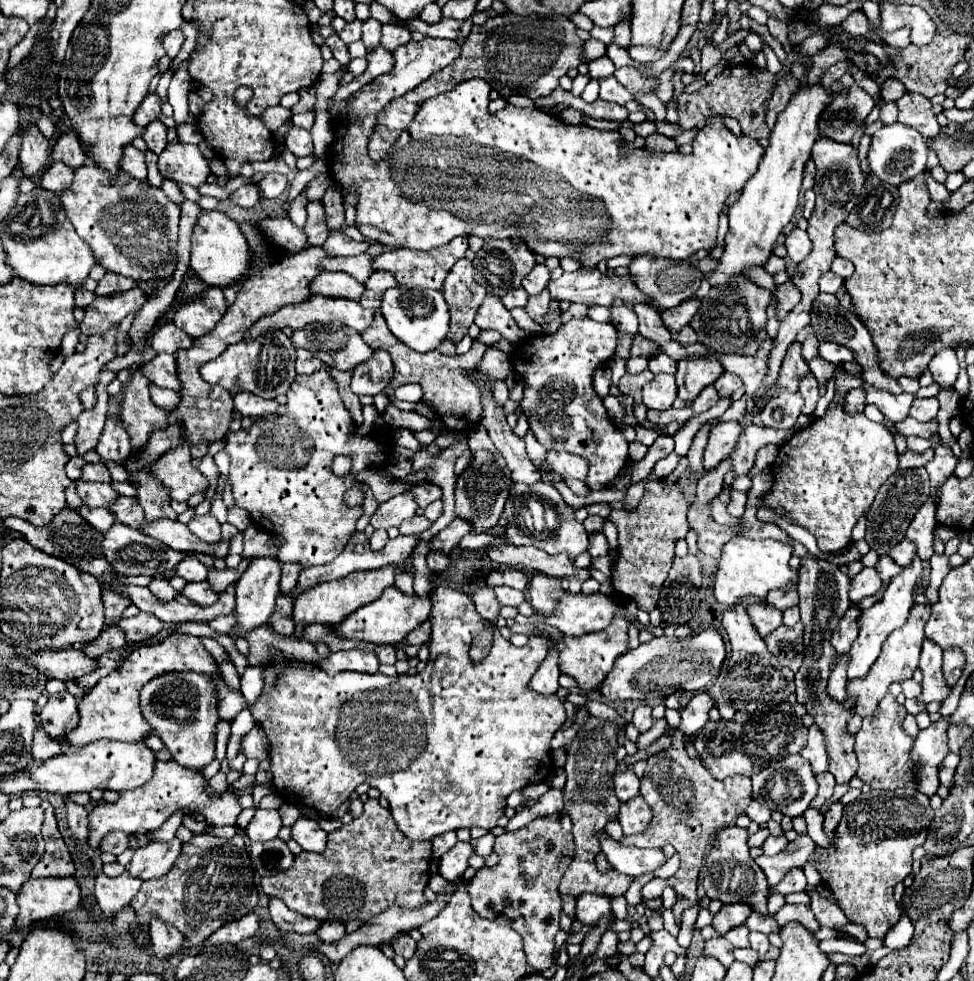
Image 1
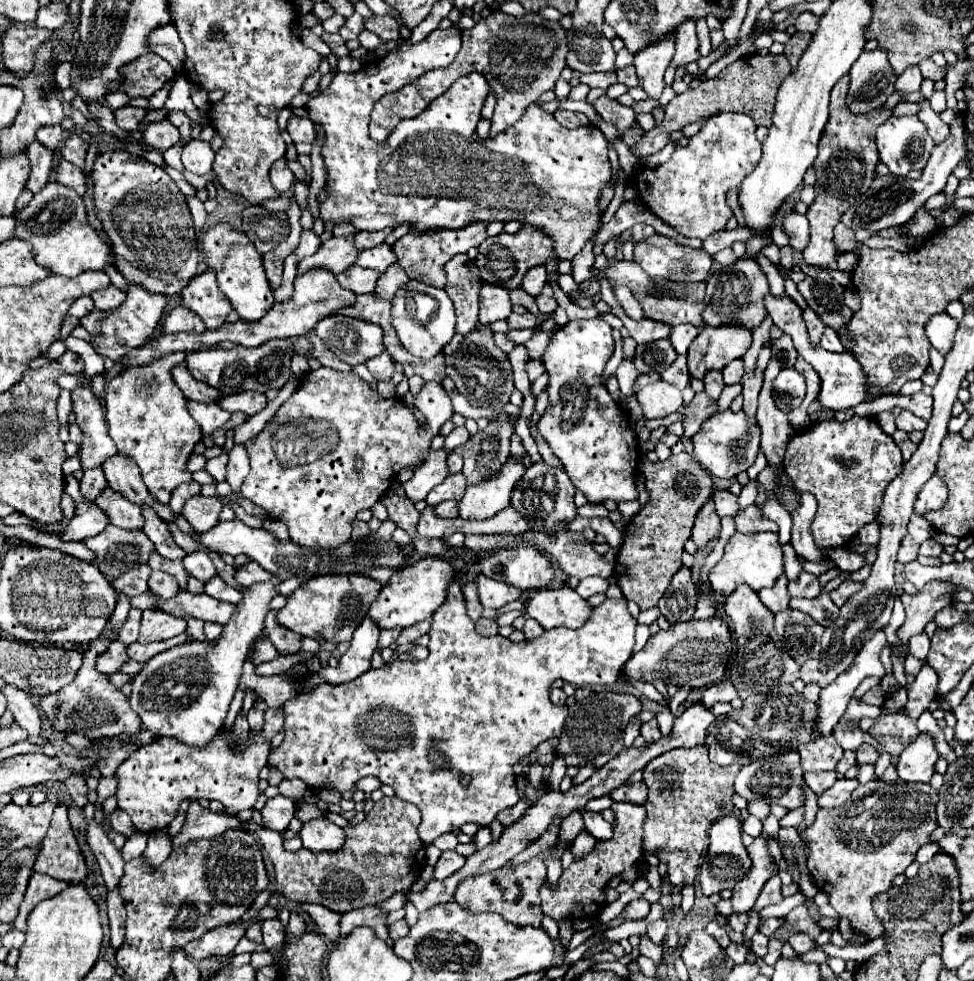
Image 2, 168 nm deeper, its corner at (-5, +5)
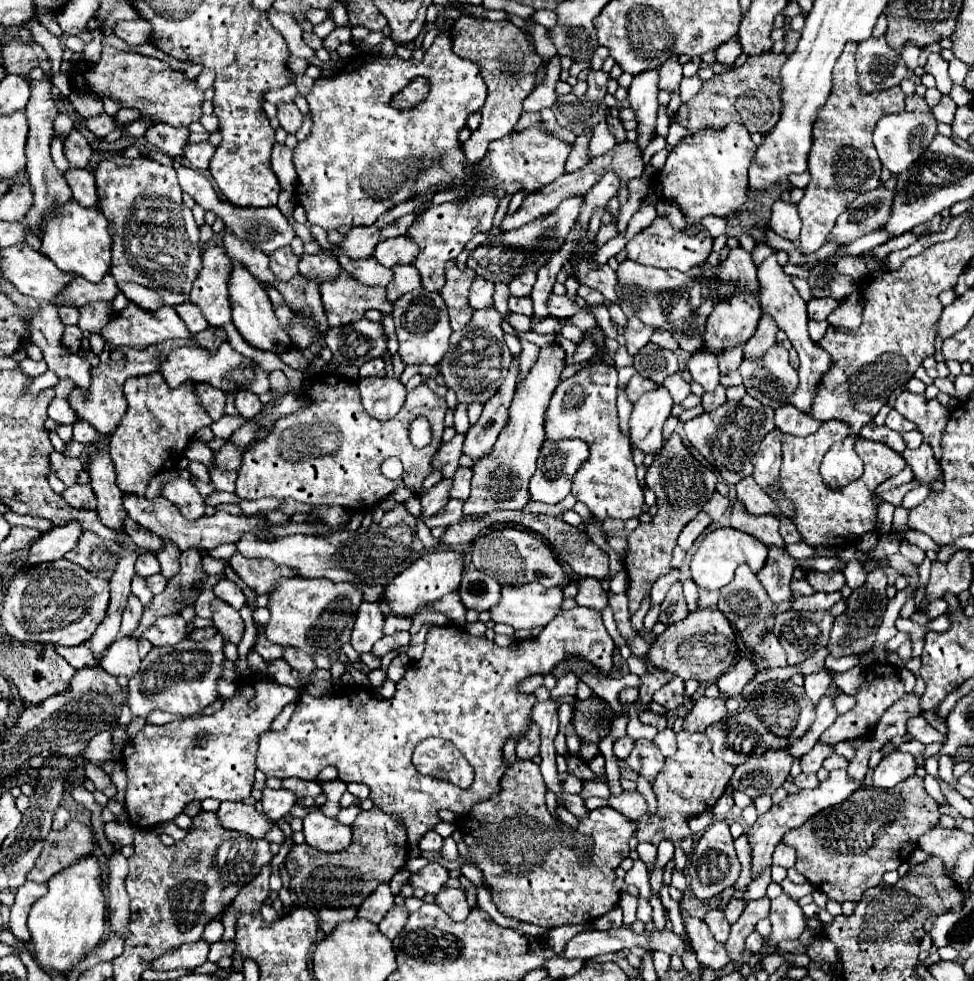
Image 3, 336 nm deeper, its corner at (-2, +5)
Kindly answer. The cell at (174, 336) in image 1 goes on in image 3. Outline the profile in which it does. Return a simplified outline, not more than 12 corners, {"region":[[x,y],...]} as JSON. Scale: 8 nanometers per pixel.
{"region":[[192,302],[174,310],[184,320],[188,332],[198,334],[208,328],[200,308]]}

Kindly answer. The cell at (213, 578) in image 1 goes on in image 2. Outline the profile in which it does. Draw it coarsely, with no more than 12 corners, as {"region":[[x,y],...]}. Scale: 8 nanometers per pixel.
{"region":[[255,562],[237,568],[235,580],[243,586],[271,582],[279,578]]}

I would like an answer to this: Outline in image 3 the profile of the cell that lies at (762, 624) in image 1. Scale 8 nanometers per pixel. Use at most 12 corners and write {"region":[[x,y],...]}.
{"region":[[770,546],[758,580],[774,604],[792,596],[794,560]]}

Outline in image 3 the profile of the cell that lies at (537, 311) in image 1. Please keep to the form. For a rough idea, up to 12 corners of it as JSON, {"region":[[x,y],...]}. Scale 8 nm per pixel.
{"region":[[566,296],[548,298],[550,316],[574,316],[580,308]]}

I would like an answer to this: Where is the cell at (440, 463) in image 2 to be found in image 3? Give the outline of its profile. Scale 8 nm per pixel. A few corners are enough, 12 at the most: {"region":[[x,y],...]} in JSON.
{"region":[[464,436],[440,444],[432,456],[432,472],[452,478],[462,456]]}

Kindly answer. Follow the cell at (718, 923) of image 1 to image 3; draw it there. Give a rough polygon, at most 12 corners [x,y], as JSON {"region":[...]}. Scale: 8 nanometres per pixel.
{"region":[[832,770],[816,790],[790,794],[748,830],[752,878],[772,868],[774,846],[864,782]]}

